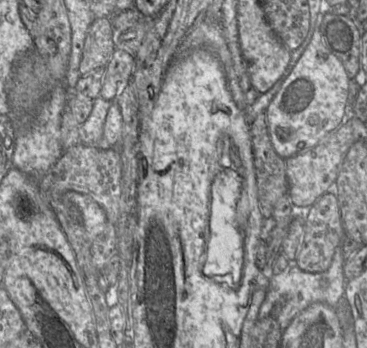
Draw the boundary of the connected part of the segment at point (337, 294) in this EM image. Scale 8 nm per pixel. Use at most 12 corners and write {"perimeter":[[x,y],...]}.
{"perimeter":[[341,245],[329,269],[271,277],[259,319],[284,331],[314,303],[335,307],[347,279]]}

